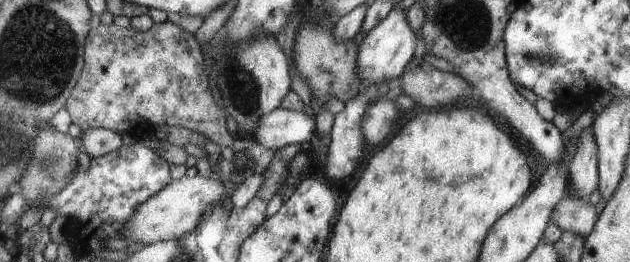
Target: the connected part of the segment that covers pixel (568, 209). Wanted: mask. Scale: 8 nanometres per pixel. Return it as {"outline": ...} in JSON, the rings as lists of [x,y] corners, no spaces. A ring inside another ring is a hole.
{"outline":[[[564,197],[555,210],[551,221],[560,230],[569,230],[584,237],[591,235],[599,220],[598,211],[586,198]]]}

